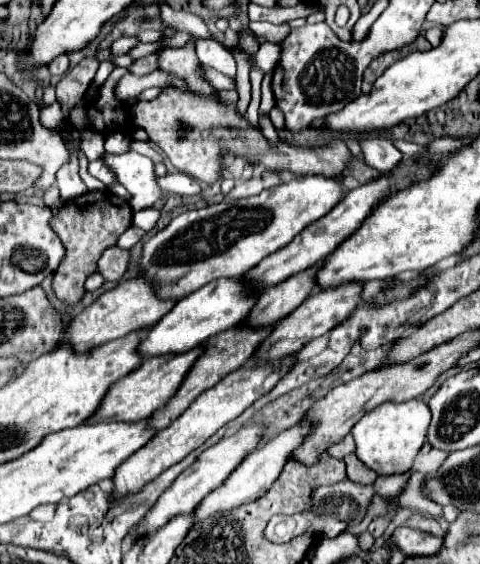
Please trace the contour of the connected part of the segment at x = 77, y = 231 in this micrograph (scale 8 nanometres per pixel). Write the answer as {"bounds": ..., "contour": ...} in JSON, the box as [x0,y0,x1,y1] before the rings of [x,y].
{"bounds":[51,191,133,307],"contour":[[[91,191],[73,201],[65,201],[59,209],[59,215],[51,217],[53,231],[61,237],[65,245],[65,259],[53,273],[53,293],[67,307],[81,303],[85,295],[85,279],[91,273],[97,273],[97,261],[107,247],[117,245],[119,235],[131,225],[133,209],[125,199],[111,195],[109,191]]]}

